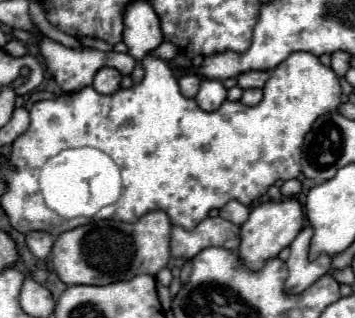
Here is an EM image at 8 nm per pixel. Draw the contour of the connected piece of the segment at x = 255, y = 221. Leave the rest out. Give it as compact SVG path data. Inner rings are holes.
M288 198L288 200L280 200L280 202L264 202L264 204L256 206L250 212L248 220L242 224L242 234L240 234L242 242L238 248L240 258L252 270L260 270L266 260L278 256L278 252L282 248L290 246L290 242L302 230L302 224L304 224L304 210L296 198Z

